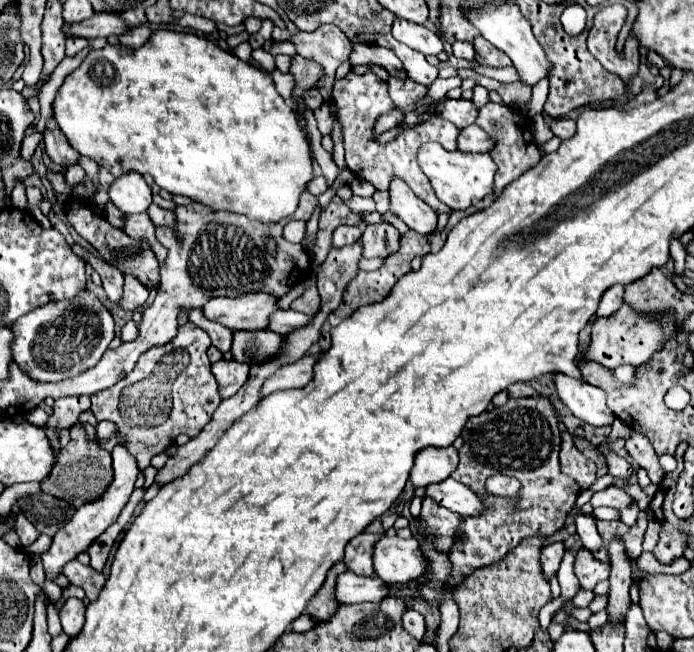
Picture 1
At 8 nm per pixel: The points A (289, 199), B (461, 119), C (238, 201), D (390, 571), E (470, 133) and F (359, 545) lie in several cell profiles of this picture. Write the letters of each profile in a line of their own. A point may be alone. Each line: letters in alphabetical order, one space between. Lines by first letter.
A C
B
D
E
F

